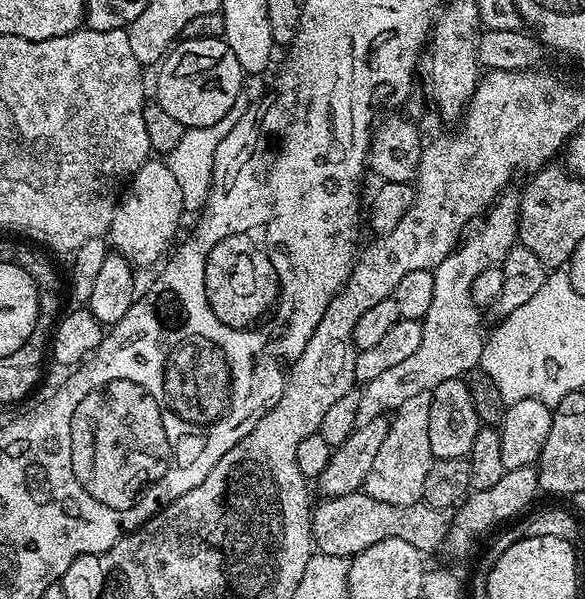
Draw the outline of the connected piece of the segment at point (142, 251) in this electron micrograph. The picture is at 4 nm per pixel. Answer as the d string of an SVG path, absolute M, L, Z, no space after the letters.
M161 159L144 161L139 167L139 171L133 174L128 184L124 186L107 234L108 244L121 256L126 257L134 266L149 265L152 261L157 260L160 262L170 252L171 246L174 244L173 236L176 235L177 228L181 225L181 216L185 212L183 191L179 191L179 182L176 181L175 175L171 175L168 164Z

